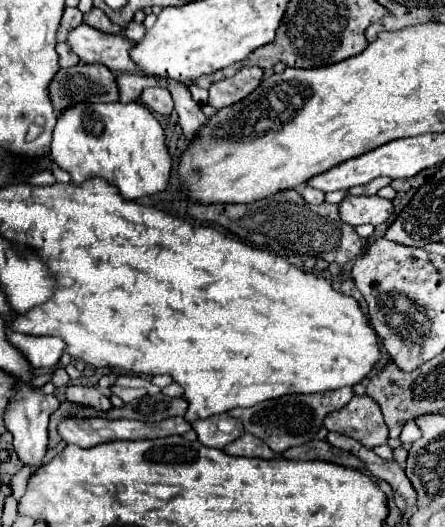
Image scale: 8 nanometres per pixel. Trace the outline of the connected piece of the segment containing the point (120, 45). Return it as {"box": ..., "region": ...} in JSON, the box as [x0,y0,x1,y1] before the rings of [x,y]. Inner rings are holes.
{"box":[65,24,139,72],"region":[[[81,24],[69,32],[65,42],[87,64],[105,64],[111,72],[139,72],[139,68],[129,60],[131,40],[123,34],[107,36]]]}

